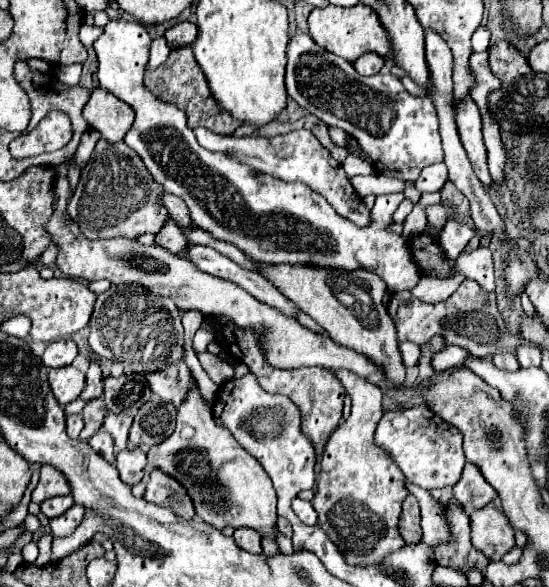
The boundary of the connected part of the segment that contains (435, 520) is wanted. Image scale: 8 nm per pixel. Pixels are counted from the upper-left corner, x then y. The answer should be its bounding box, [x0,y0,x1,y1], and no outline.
[406,482,452,548]

